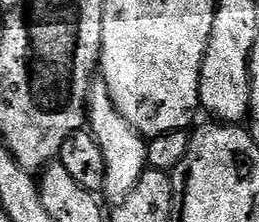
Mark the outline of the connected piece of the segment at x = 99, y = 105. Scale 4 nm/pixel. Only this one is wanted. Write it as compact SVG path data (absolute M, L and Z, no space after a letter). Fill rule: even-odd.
M92 82L87 97L87 121L89 134L95 139L105 161L105 177L103 181L102 194L108 195L111 201L118 201L127 196L129 189L133 187L141 177L143 171L148 170L147 165L147 139L134 131L117 113L109 93L102 82Z

